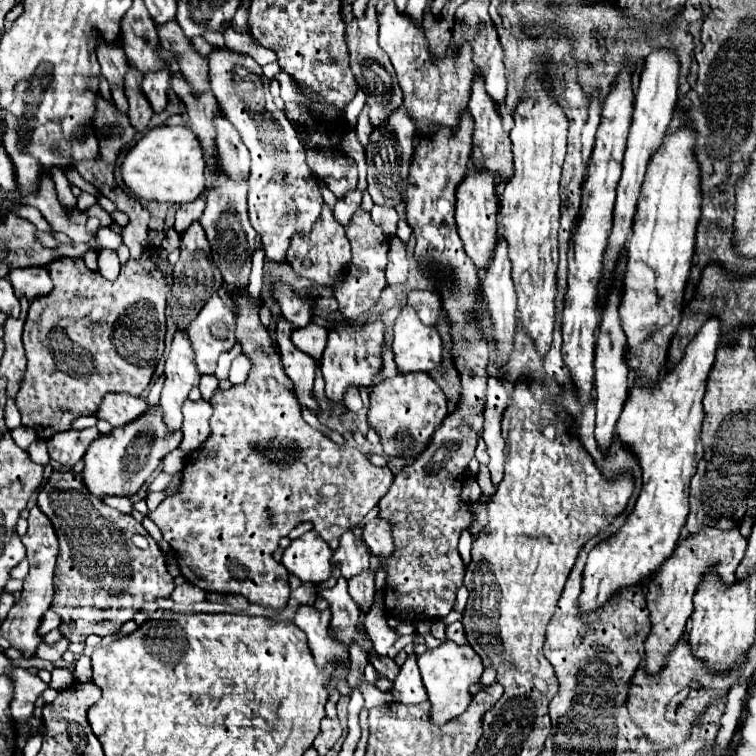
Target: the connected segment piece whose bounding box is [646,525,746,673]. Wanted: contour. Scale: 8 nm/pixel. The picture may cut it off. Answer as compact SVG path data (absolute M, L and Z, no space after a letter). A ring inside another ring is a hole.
M740 525L732 527L730 531L704 527L696 535L680 537L678 547L674 549L674 555L670 555L670 559L666 559L666 563L662 565L662 571L658 571L658 575L654 575L650 583L646 583L646 605L650 611L650 619L652 619L652 631L646 639L646 663L648 663L650 673L656 673L662 669L666 653L680 639L684 625L688 617L692 615L692 595L704 571L710 565L714 565L722 581L726 585L732 585L736 579L734 571L738 563L742 561L744 551L746 551L746 539L740 535Z

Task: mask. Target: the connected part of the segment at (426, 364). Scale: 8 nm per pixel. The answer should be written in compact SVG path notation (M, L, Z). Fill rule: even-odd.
M406 305L394 323L394 361L400 373L438 369L442 363L442 339L434 327L426 327Z

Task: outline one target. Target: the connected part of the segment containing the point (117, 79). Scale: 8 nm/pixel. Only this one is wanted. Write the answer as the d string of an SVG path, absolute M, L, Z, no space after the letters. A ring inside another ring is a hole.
M102 43L102 47L98 47L98 63L108 83L122 85L126 73L126 55L122 47L110 47L110 43Z

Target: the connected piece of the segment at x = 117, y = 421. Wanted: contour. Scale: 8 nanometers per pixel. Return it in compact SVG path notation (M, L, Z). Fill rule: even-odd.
M110 393L102 399L102 405L96 413L98 419L106 419L110 425L120 427L134 421L138 415L146 413L148 405L142 397L130 397L126 393Z

